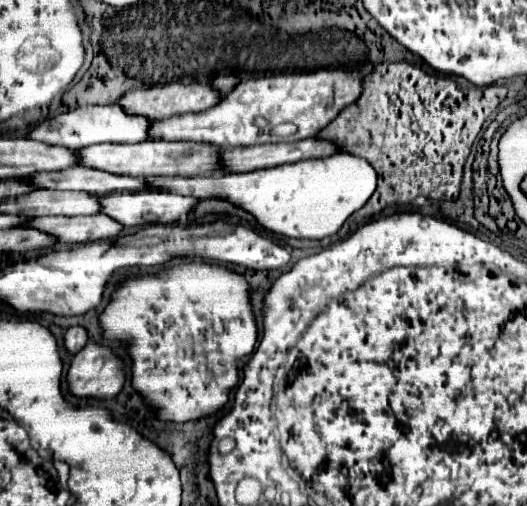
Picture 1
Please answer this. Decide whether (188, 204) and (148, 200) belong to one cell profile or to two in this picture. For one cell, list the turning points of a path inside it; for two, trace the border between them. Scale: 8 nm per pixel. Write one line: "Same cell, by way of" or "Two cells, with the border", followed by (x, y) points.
Same cell, by way of (168, 201)

